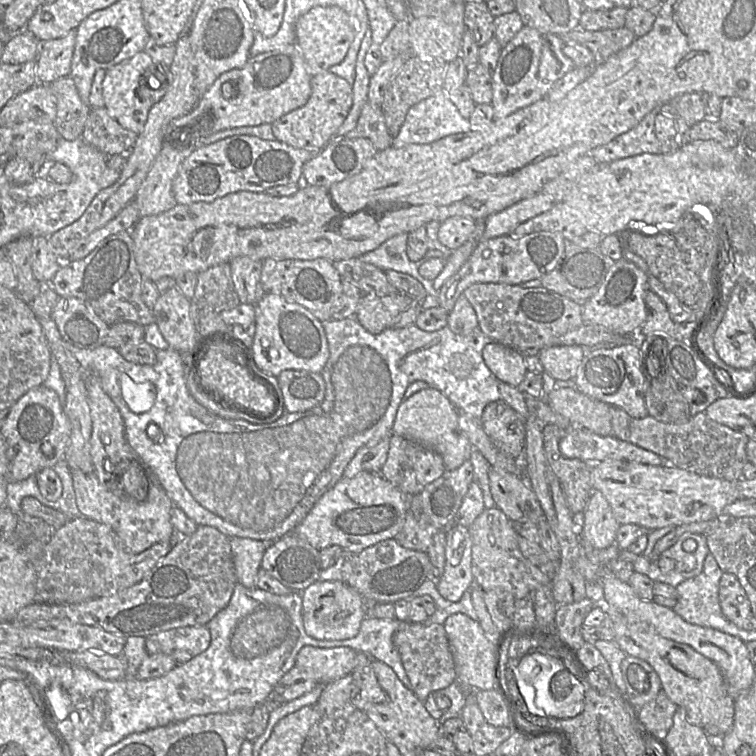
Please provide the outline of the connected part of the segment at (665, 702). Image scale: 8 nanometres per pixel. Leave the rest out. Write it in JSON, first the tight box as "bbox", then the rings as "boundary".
{"bbox":[639,691,678,737],"boundary":[[[660,691],[652,701],[639,708],[639,718],[647,729],[663,737],[673,724],[677,708],[678,706]]]}

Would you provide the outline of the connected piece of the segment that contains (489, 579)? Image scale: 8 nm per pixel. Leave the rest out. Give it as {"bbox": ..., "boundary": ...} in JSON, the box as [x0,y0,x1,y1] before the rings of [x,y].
{"bbox":[468,508,553,599],"boundary":[[[485,508],[468,529],[472,539],[474,586],[480,586],[484,592],[506,590],[515,598],[522,599],[540,586],[551,585],[553,578],[549,578],[522,554],[513,523],[500,509]]]}

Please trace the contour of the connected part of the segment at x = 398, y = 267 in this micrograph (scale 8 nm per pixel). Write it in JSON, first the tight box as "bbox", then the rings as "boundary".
{"bbox":[360,232,443,283],"boundary":[[[406,232],[395,235],[360,258],[383,271],[393,270],[411,275],[421,283],[419,266],[430,258],[443,258],[443,254],[439,250],[430,249],[420,260],[412,261],[406,253],[407,239],[408,233]]]}

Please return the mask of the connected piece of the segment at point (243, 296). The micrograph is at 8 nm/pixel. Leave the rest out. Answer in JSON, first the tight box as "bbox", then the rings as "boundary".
{"bbox":[228,257,266,305],"boundary":[[[237,257],[228,264],[240,302],[255,305],[266,294],[261,283],[263,261],[249,257]]]}

